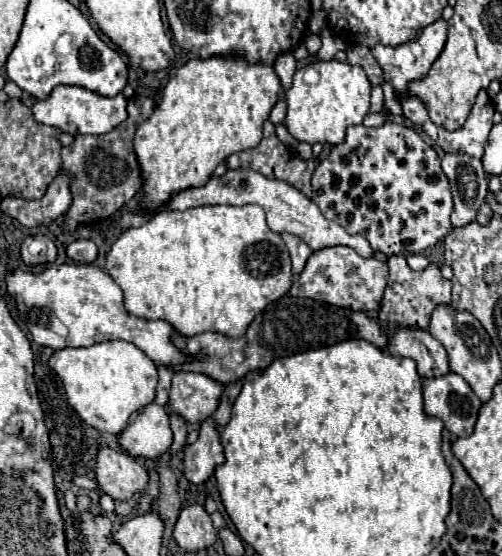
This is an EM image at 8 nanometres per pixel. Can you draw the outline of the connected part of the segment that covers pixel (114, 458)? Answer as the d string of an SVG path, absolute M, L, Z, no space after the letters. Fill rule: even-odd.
M103 447L97 455L95 477L101 489L115 501L131 499L147 487L147 471L131 455Z

